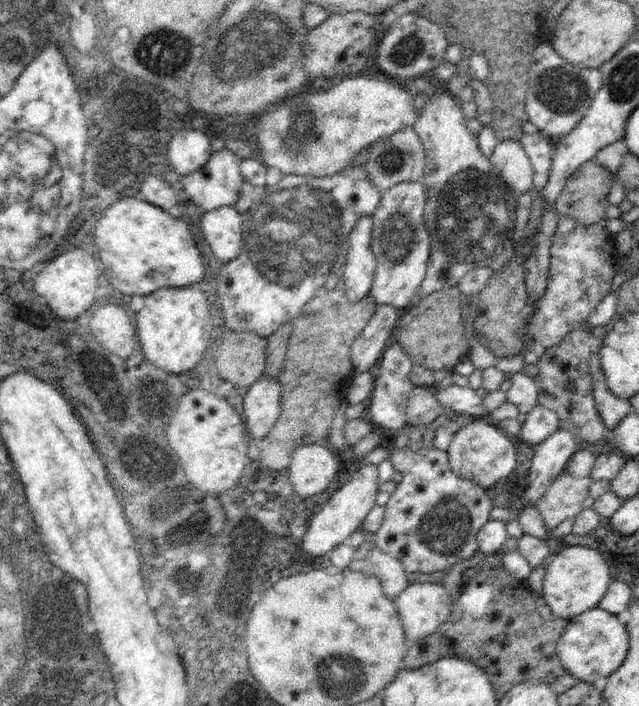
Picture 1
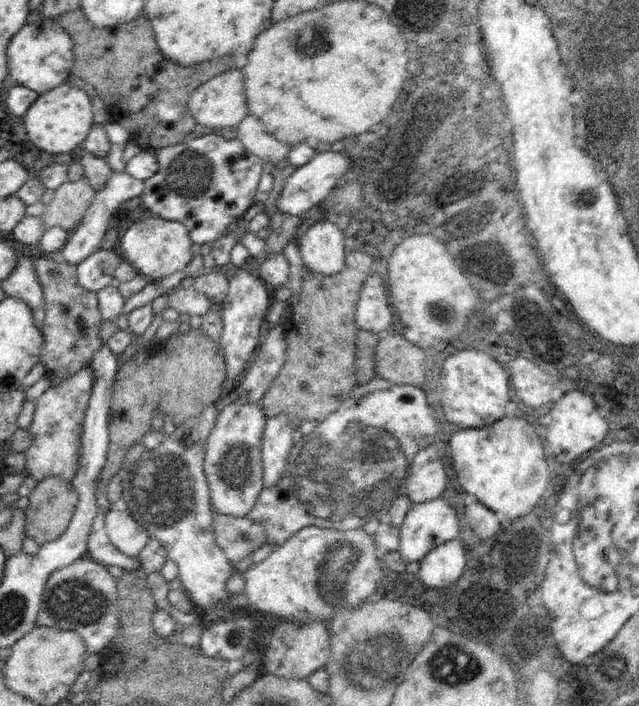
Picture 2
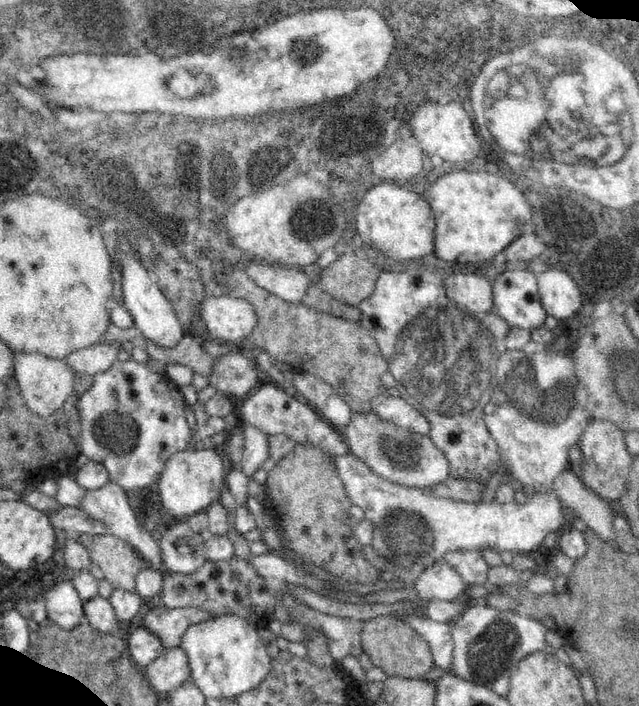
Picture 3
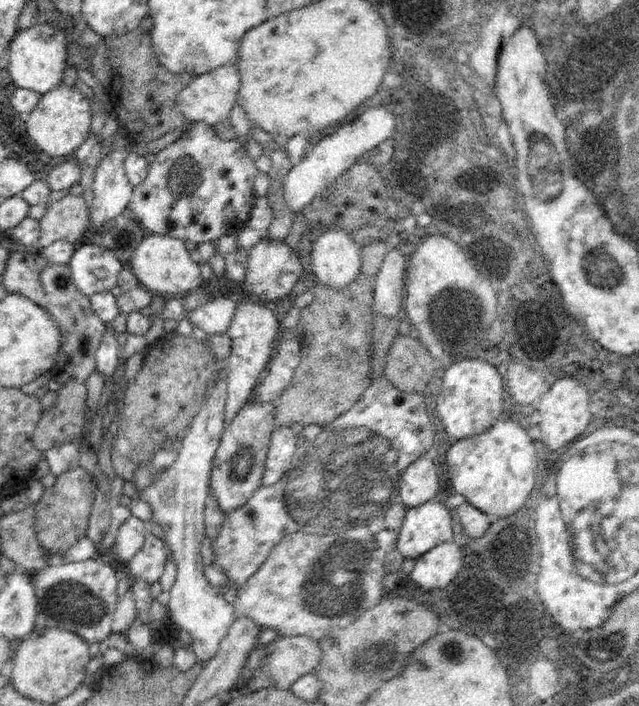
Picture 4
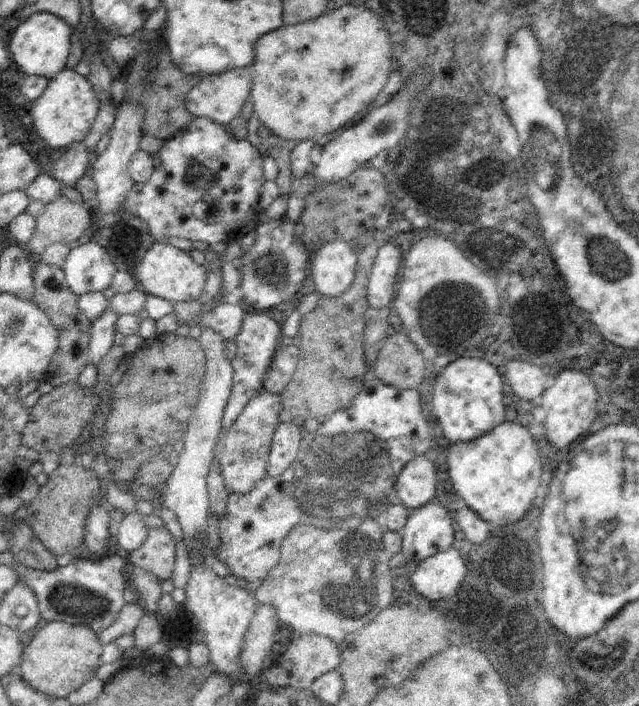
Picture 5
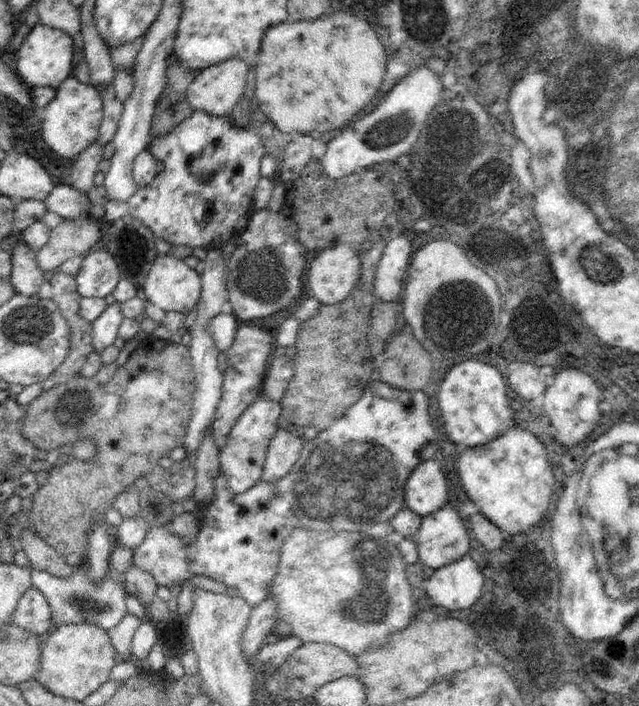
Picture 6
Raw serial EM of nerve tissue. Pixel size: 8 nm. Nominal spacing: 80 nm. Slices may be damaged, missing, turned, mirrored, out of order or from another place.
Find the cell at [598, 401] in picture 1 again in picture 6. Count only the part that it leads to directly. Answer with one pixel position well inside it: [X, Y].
[27, 277]

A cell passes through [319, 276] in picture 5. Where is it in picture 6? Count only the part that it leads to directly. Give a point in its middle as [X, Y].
[335, 273]

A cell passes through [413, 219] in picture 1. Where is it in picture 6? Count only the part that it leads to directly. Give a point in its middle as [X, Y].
[242, 461]

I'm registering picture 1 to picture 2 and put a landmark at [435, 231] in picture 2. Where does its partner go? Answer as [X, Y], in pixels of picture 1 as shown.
[200, 492]

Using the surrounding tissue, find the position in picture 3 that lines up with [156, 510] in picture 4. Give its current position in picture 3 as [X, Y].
[421, 548]

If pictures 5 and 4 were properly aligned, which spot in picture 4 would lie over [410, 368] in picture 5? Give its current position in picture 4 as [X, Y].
[418, 371]

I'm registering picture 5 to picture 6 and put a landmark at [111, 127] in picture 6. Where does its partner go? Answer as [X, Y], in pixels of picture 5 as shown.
[106, 121]

